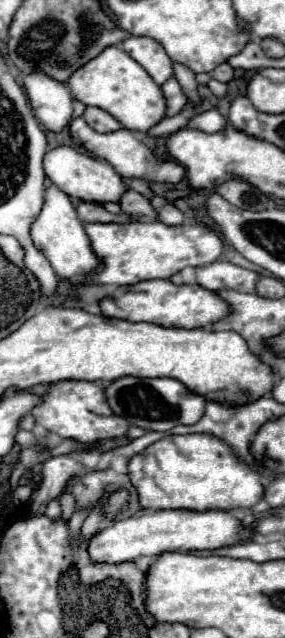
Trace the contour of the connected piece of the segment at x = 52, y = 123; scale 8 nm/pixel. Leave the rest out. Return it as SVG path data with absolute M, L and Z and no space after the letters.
M30 72L22 76L24 90L34 106L36 118L52 132L60 132L72 116L72 94L64 82L50 78L44 72Z

